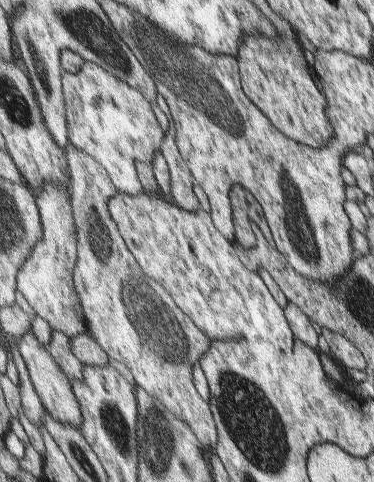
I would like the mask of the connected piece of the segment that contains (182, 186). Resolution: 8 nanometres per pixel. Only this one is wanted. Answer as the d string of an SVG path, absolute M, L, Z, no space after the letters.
M168 127L166 130L161 152L169 169L171 201L186 211L200 211L202 207L193 191L193 175L175 142L175 129Z

